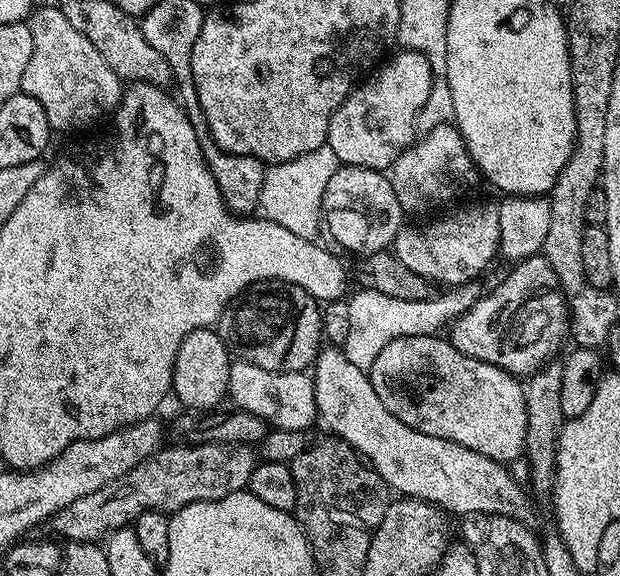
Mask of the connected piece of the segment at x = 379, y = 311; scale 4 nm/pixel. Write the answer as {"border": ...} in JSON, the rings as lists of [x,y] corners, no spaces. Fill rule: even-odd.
{"border":[[[472,279],[464,284],[445,287],[444,296],[433,295],[426,300],[407,300],[406,298],[390,298],[390,294],[378,294],[369,288],[356,290],[351,293],[350,334],[347,335],[342,351],[344,357],[354,366],[371,370],[378,354],[390,346],[398,338],[407,336],[434,336],[441,330],[447,329],[453,320],[474,306],[474,302],[482,295],[481,281]],[[444,328],[444,329],[440,329]]]}

